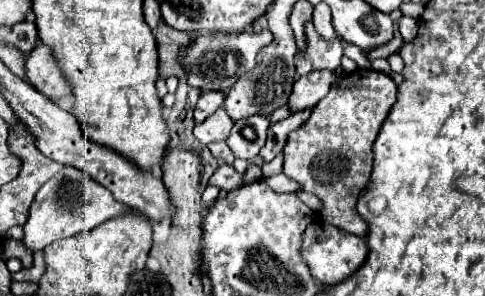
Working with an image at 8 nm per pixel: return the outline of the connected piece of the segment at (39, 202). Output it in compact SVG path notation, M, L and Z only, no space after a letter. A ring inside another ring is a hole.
M64 166L54 178L50 178L38 190L38 194L30 206L30 216L24 224L22 242L34 254L38 250L44 250L48 244L52 244L56 240L88 232L110 218L122 216L126 210L130 210L130 208L116 202L112 198L112 194L108 194L108 190L104 190L104 186L96 186L96 182L92 182L90 178L84 178L84 174L80 174L80 170L72 170L72 166L68 166L68 168Z

